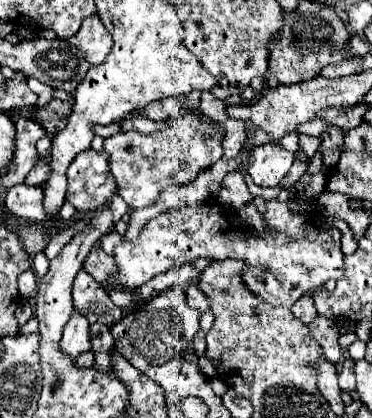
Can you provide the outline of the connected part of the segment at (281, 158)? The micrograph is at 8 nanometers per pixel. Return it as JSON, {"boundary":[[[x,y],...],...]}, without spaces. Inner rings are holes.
{"boundary":[[[267,142],[251,148],[251,164],[247,166],[249,176],[257,186],[277,186],[289,168],[293,166],[295,156],[289,150],[283,150],[277,142]]]}

